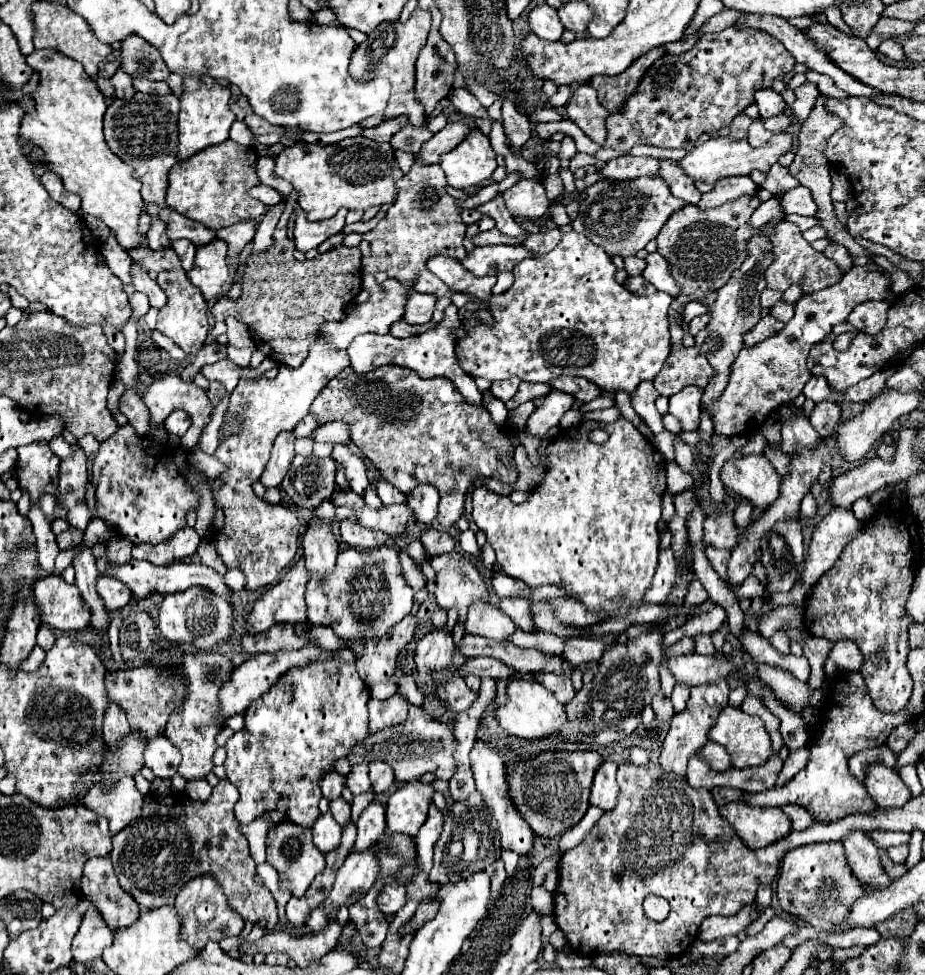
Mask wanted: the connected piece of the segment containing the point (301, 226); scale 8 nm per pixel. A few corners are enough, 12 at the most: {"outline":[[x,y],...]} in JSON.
{"outline":[[346,210],[330,220],[296,216],[294,242],[300,252],[320,246],[344,228]]}

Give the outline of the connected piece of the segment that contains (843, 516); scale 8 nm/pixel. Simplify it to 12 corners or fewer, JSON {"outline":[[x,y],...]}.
{"outline":[[832,510],[814,530],[800,582],[814,586],[862,524]]}

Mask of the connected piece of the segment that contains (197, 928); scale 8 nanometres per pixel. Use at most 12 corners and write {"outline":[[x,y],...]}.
{"outline":[[212,876],[176,894],[180,938],[196,950],[240,936],[242,918],[226,906]]}

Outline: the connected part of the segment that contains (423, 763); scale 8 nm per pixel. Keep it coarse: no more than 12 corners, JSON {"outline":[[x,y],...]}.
{"outline":[[410,704],[404,724],[368,734],[350,764],[388,762],[398,782],[450,780],[454,730]]}

